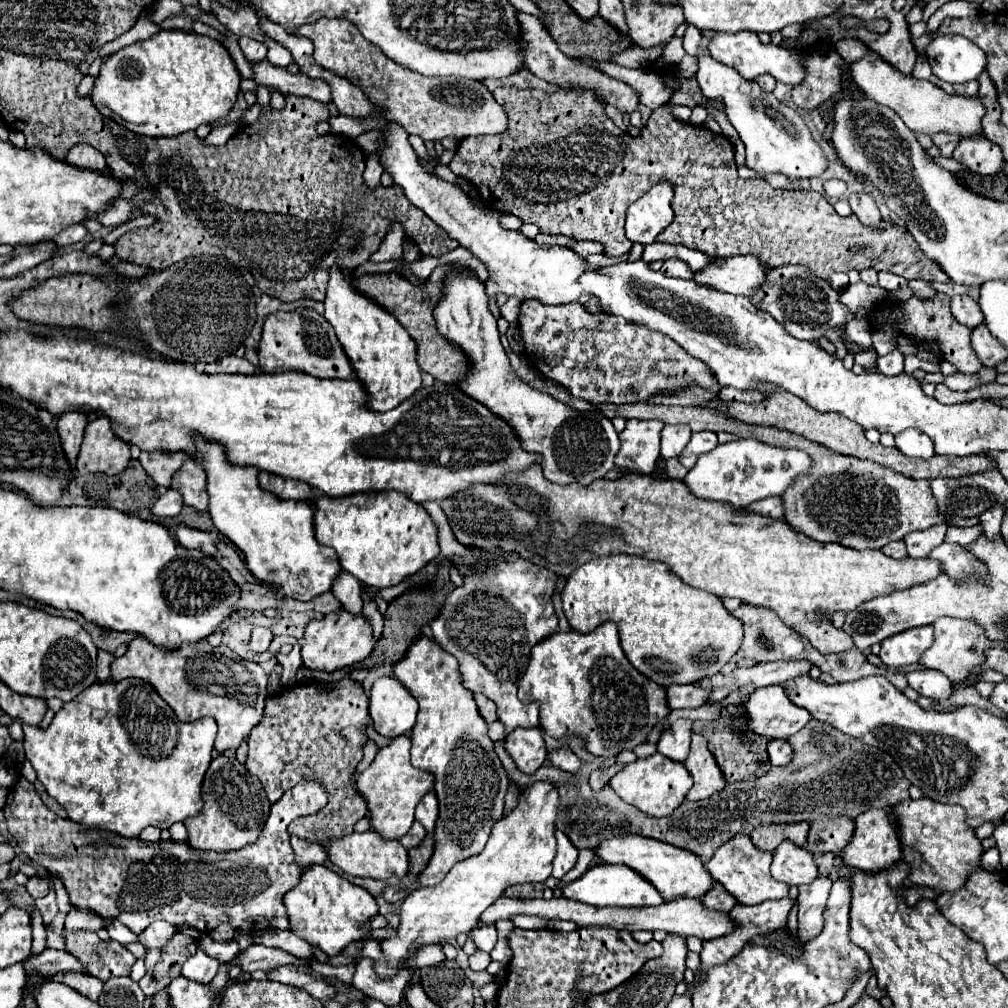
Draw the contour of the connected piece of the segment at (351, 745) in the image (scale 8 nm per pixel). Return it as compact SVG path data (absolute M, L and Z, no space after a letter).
M348 677L338 681L326 695L316 687L294 685L290 689L284 687L280 695L268 697L264 719L248 737L248 771L262 781L270 803L276 803L284 791L294 787L302 777L320 779L328 791L328 805L314 815L294 819L288 825L290 835L314 843L330 837L344 837L354 833L354 823L368 815L364 799L352 787L352 773L362 761L368 719L368 697L362 685Z

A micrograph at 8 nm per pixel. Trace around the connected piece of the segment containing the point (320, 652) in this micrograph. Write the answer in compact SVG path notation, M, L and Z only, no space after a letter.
M344 609L340 613L328 613L320 621L310 621L304 639L306 645L302 647L302 665L326 673L360 665L374 649L370 623L364 617L354 617Z

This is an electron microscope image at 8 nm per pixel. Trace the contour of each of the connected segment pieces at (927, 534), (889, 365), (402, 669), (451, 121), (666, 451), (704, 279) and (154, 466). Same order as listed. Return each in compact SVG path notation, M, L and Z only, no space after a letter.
M940 523L940 525L932 525L930 529L924 531L916 531L916 533L908 533L904 535L904 543L908 549L908 555L918 559L918 557L926 557L934 547L938 547L944 541L944 533L946 533L948 525Z
M892 349L888 355L878 357L878 371L884 375L900 375L904 371L904 355Z
M422 635L408 649L408 655L400 663L396 663L394 677L418 701L418 721L410 733L412 765L416 769L422 769L422 771L428 771L434 775L434 791L436 791L438 805L440 805L440 813L438 813L436 829L434 829L434 851L432 851L432 857L430 857L426 869L418 875L418 885L412 885L412 889L414 889L414 887L436 885L438 881L442 881L446 877L446 873L452 869L452 865L482 853L494 823L502 817L504 795L508 791L510 779L508 779L508 773L504 771L498 755L494 753L494 747L492 747L494 743L486 735L488 725L476 709L474 695L460 683L460 673L456 671L456 659L452 659L452 655L448 655L446 651L440 651L440 647L436 647L436 641L430 641L428 637Z
M322 17L314 23L296 27L290 33L312 39L312 57L316 65L336 73L338 77L350 79L352 85L360 87L366 95L374 95L374 105L384 111L384 117L390 123L400 123L408 133L418 135L424 141L440 141L444 137L456 137L460 141L470 135L496 135L508 127L506 111L494 101L492 93L480 81L460 77L426 77L400 67L376 49L374 43L368 43L346 19Z
M666 425L666 427L662 429L660 457L662 457L662 459L678 457L678 455L682 453L682 449L686 447L690 435L692 435L690 427L684 427L684 425Z
M742 255L714 259L704 269L694 271L694 281L716 291L750 297L752 291L764 283L764 271L766 267L762 267L754 255Z
M142 453L140 455L140 465L144 467L144 471L154 479L156 485L160 487L170 487L172 475L182 467L182 463L186 461L186 455L168 455L168 453Z

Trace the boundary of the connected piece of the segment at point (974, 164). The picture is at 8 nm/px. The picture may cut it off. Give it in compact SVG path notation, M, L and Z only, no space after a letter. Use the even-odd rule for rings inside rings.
M986 137L960 139L958 147L952 153L952 159L978 175L996 175L1004 163L1000 147L996 147Z

